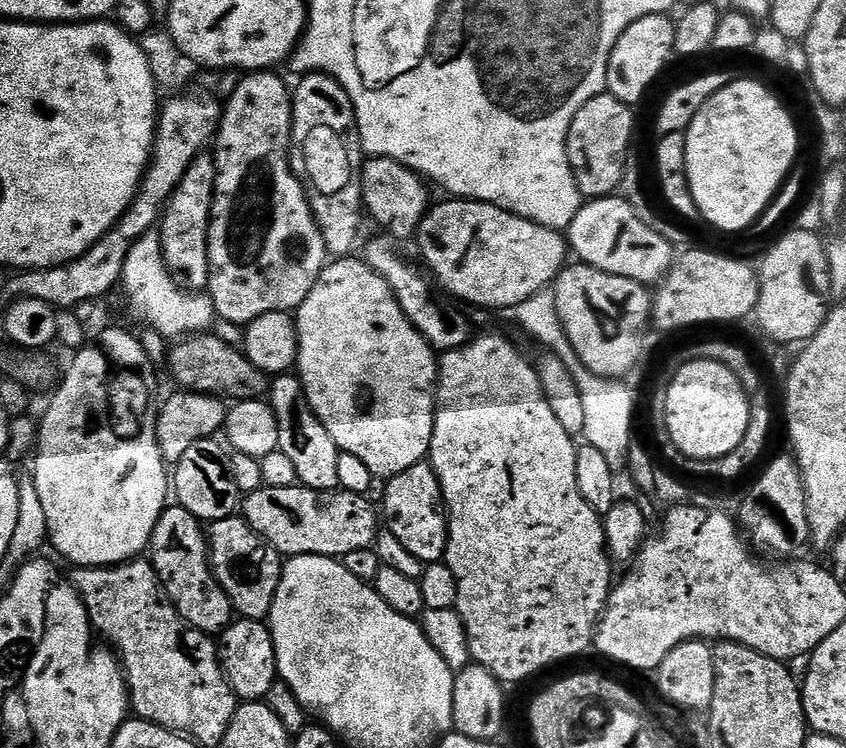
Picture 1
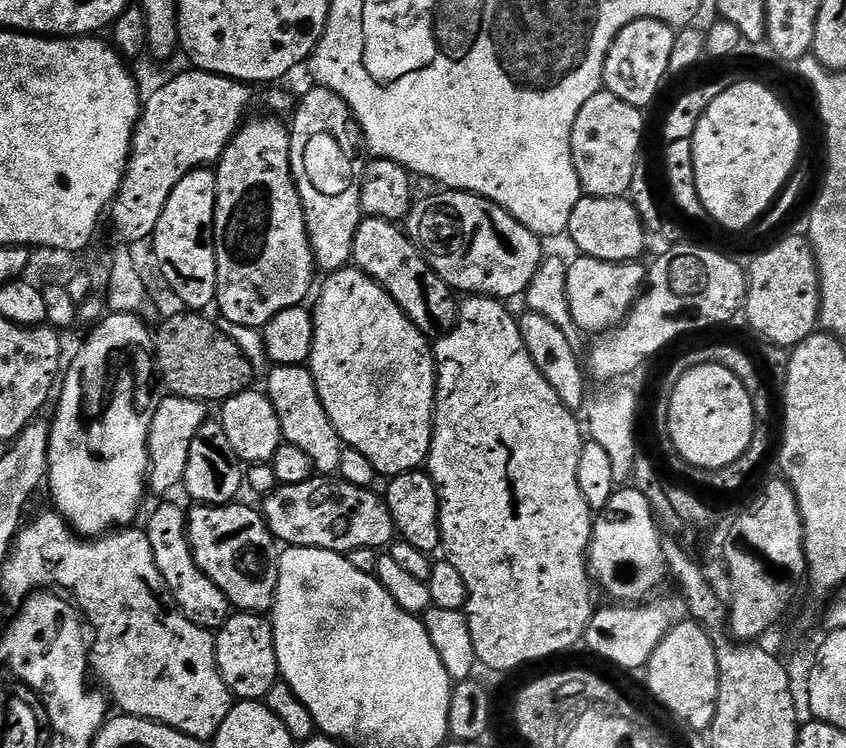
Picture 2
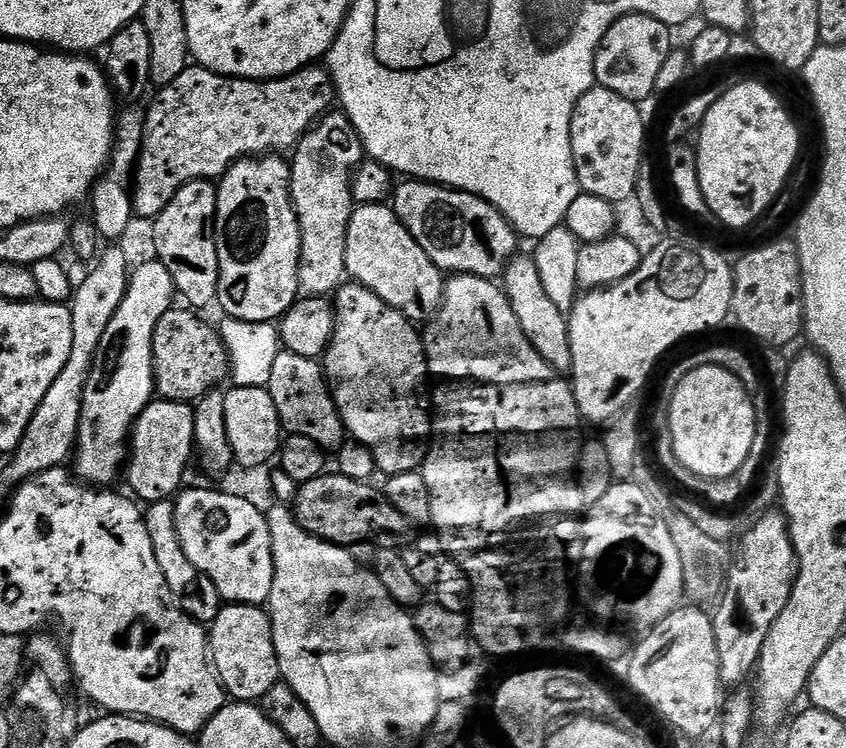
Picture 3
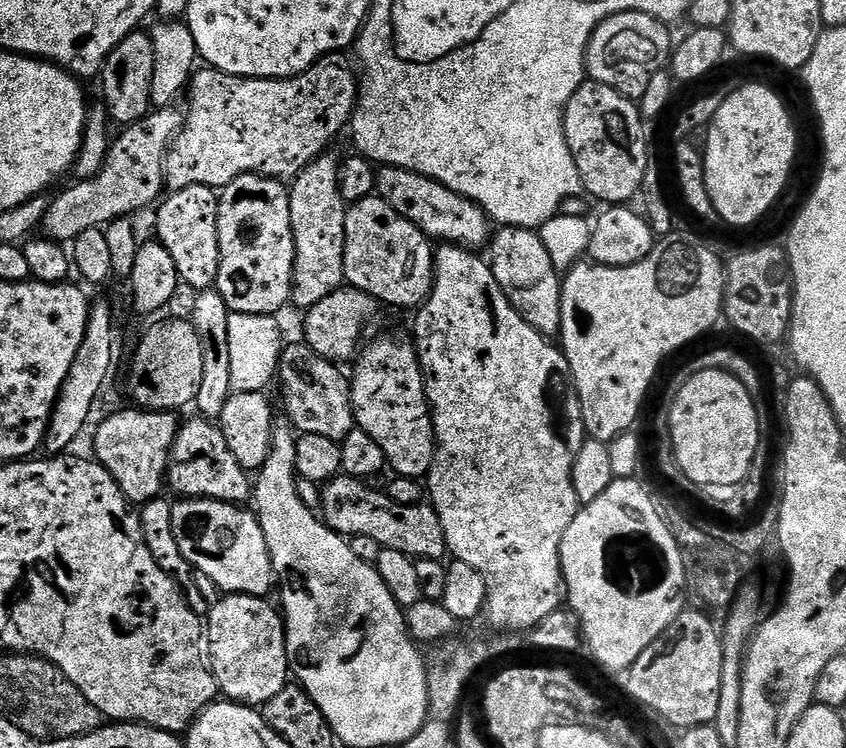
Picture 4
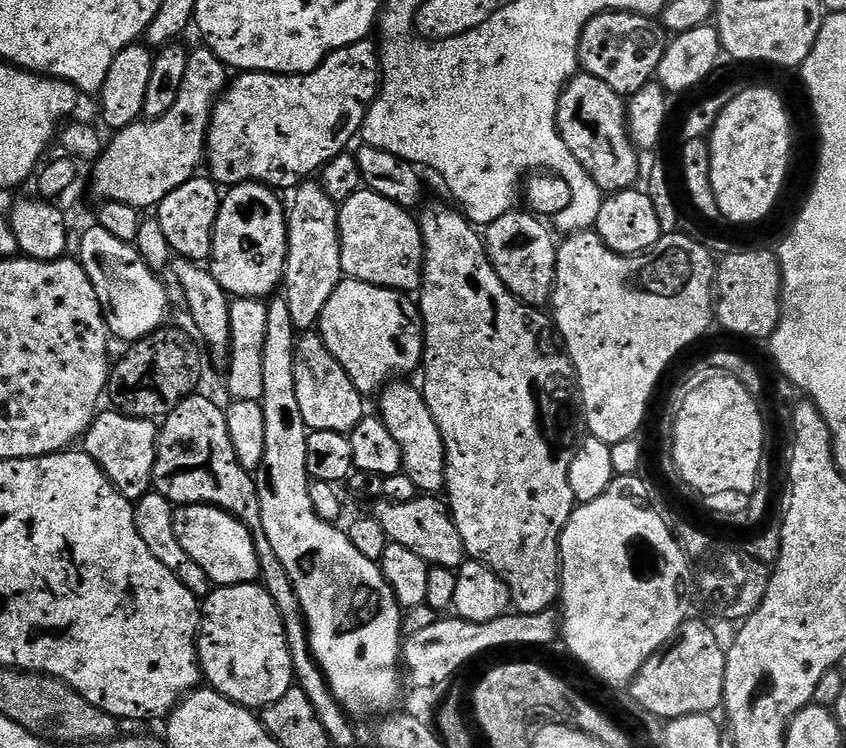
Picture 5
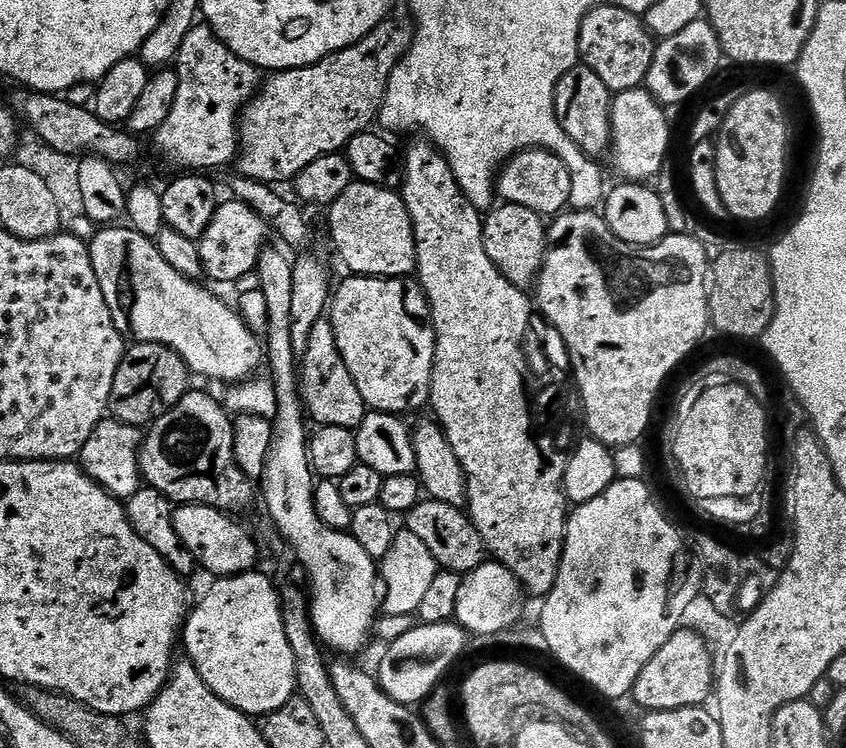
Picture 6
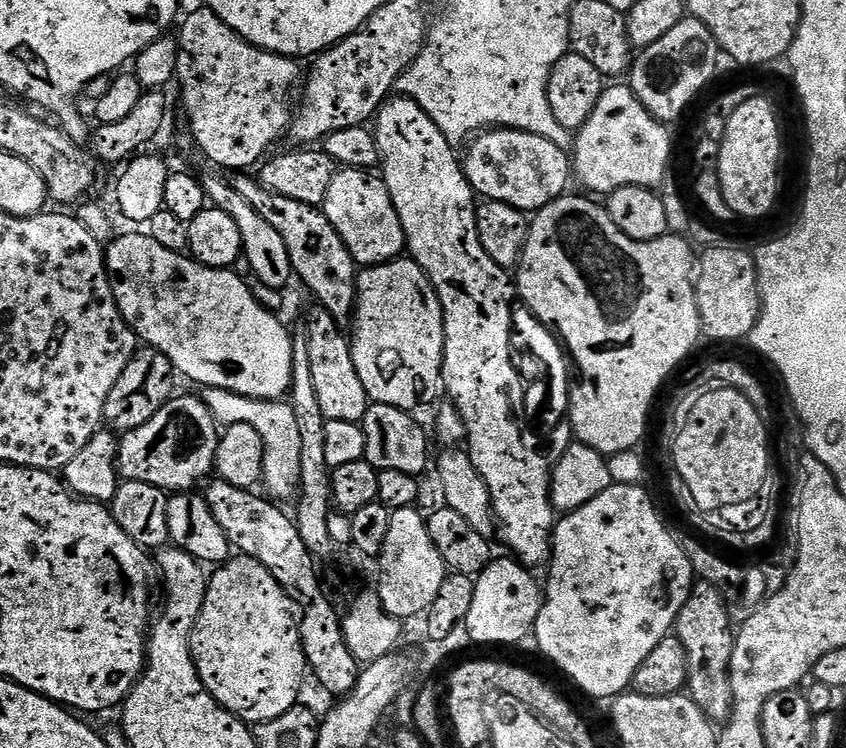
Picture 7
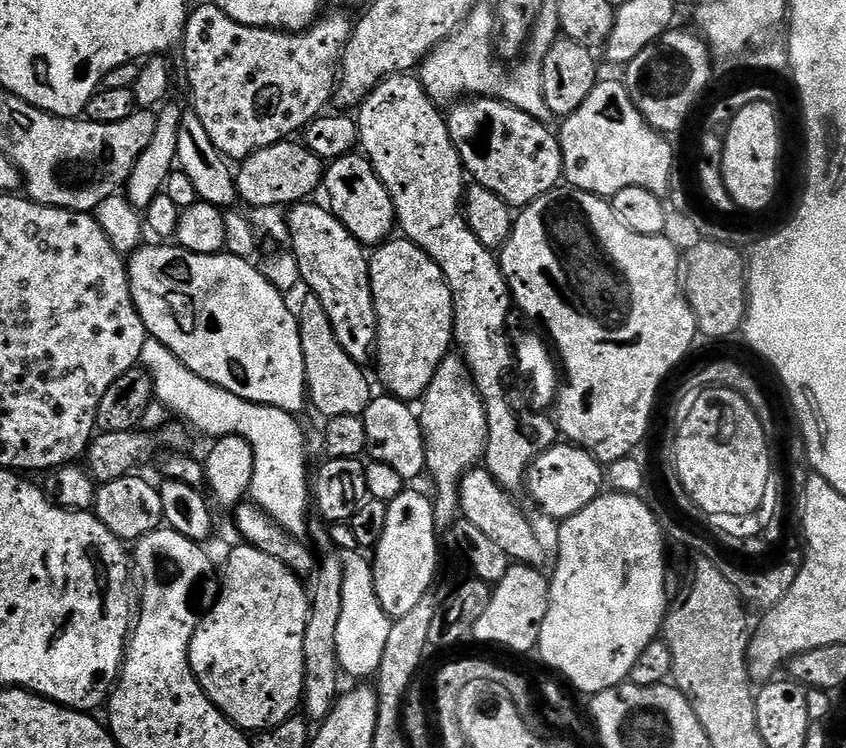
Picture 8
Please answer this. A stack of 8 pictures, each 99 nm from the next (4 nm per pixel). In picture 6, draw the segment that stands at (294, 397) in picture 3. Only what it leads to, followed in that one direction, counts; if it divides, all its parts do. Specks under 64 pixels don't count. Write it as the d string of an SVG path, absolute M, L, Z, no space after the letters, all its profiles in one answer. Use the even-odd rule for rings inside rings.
M331 319L314 322L314 330L310 330L310 342L306 342L306 350L298 360L298 393L304 411L310 417L311 423L313 420L313 425L342 426L355 430L364 421L364 399L362 394L358 394L358 386L354 386L354 378L350 378L350 370L346 370L346 362L342 362L342 354L338 354L338 342L334 342Z

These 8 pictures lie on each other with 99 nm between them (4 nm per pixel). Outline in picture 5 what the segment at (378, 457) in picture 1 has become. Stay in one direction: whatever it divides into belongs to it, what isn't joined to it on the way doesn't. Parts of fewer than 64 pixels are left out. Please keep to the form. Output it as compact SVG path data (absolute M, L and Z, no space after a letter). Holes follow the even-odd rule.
M392 382L384 389L379 397L379 415L384 421L386 430L390 434L398 447L402 449L404 466L403 475L408 476L414 482L417 490L424 494L436 494L445 487L444 482L444 439L430 414L430 410L424 401L423 391L408 382Z

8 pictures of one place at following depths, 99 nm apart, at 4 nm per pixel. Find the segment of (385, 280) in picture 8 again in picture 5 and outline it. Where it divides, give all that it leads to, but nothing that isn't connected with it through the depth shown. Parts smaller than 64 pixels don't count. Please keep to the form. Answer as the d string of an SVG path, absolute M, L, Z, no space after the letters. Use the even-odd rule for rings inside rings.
M361 280L340 281L338 290L330 294L330 302L322 306L318 331L326 350L338 358L365 398L383 393L393 378L407 377L404 375L415 368L417 371L424 358L424 320L417 301L407 292L370 286Z

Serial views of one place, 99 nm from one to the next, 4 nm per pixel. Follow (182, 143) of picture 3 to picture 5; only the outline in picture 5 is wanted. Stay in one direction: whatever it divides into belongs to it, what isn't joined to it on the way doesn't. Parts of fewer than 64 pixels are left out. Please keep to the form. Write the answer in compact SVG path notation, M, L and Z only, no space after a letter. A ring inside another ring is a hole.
M371 39L360 40L357 44L352 44L349 48L339 48L337 52L330 53L324 61L320 63L312 72L303 74L277 74L274 72L245 72L237 75L220 93L216 105L212 108L212 120L208 124L208 143L206 145L206 168L211 179L220 186L231 186L234 184L266 184L273 190L288 188L295 190L305 183L309 178L315 177L323 169L325 164L331 162L336 156L349 151L352 139L361 135L364 127L364 119L368 113L369 106L376 100L382 83L382 73L380 70L380 58L374 51L372 52L373 41Z

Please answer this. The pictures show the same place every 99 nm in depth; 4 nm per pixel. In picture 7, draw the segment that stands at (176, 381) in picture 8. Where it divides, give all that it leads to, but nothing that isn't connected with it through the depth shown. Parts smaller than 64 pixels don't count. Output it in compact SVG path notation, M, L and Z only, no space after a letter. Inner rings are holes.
M204 388L202 399L221 425L246 423L247 426L254 426L254 429L258 430L262 442L265 443L263 487L268 487L266 492L269 497L280 502L288 499L291 501L297 495L300 486L302 466L302 434L298 434L298 418L294 418L291 403L280 400L255 400L221 388Z

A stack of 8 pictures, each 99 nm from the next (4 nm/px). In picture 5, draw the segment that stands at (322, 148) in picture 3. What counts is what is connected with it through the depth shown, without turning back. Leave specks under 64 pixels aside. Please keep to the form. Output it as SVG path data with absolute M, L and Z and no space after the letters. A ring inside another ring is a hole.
M305 182L291 193L292 204L287 205L288 217L288 265L284 267L283 299L290 306L292 325L298 330L312 330L320 323L322 306L330 302L330 294L338 290L340 281L345 279L340 253L340 209L337 201L326 194L318 182Z

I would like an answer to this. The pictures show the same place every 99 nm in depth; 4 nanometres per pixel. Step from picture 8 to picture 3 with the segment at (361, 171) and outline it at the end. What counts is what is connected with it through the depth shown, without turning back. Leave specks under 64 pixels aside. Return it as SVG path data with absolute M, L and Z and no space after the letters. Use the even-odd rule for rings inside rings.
M387 203L362 204L353 211L346 234L347 275L369 288L382 302L413 322L427 322L444 304L445 273L414 242L414 234L396 217Z

